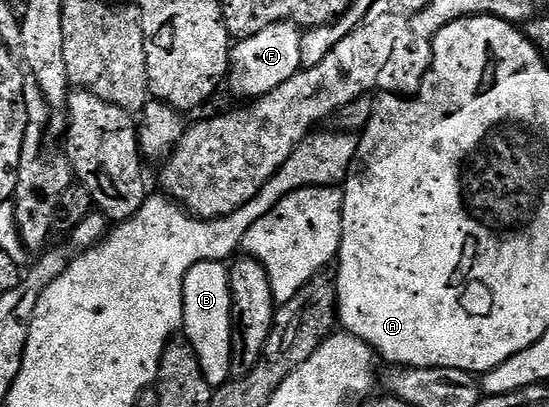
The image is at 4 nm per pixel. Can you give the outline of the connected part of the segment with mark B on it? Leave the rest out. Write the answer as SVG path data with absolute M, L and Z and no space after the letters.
M200 261L183 279L183 337L195 351L207 383L214 387L226 385L235 373L235 310L229 270L224 261Z

